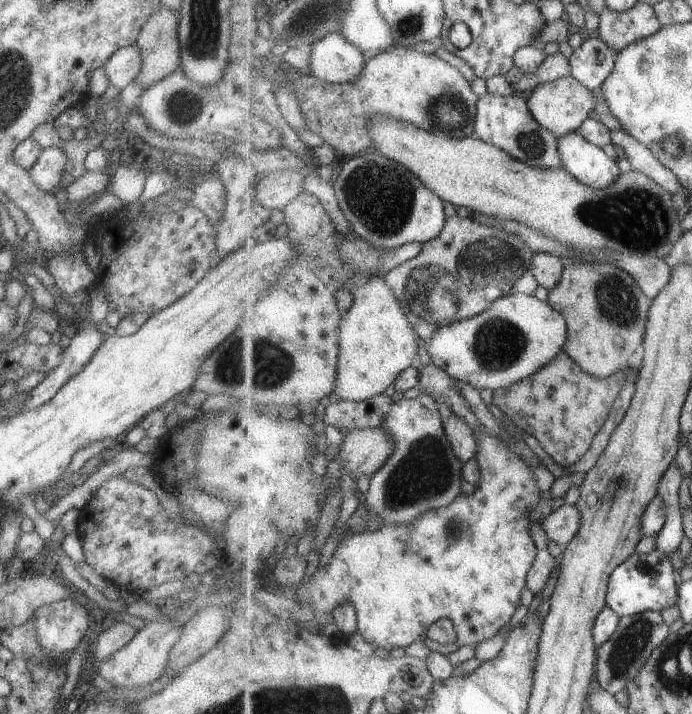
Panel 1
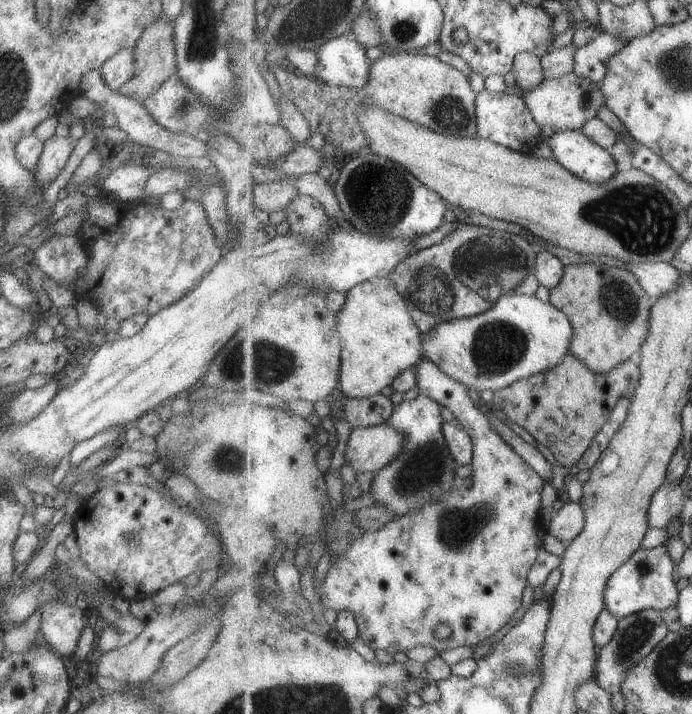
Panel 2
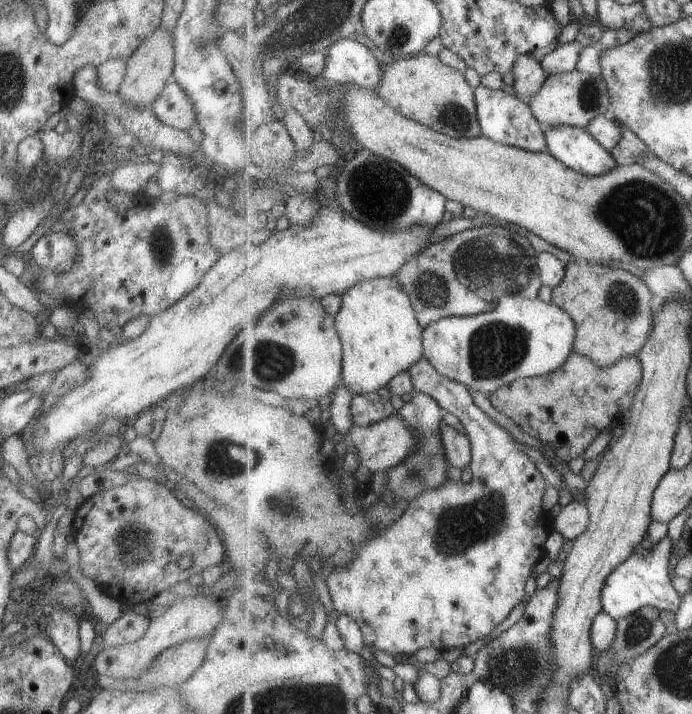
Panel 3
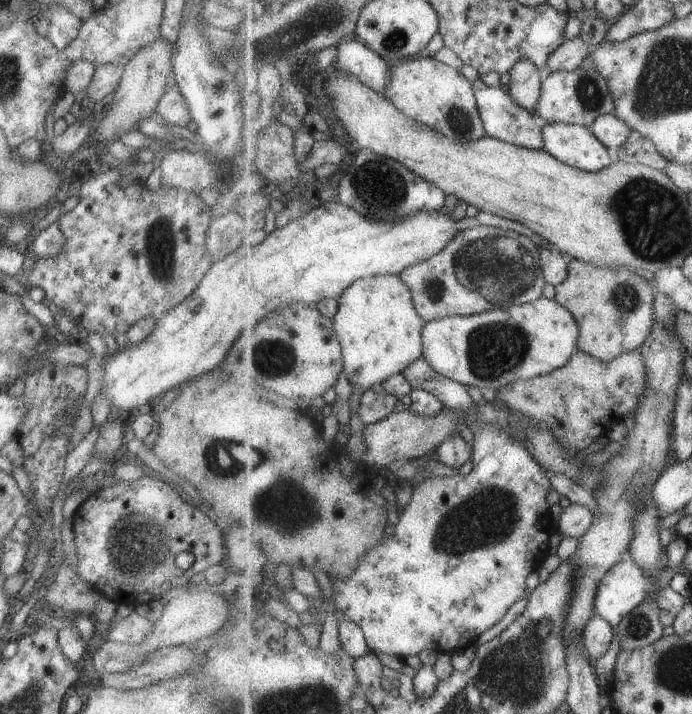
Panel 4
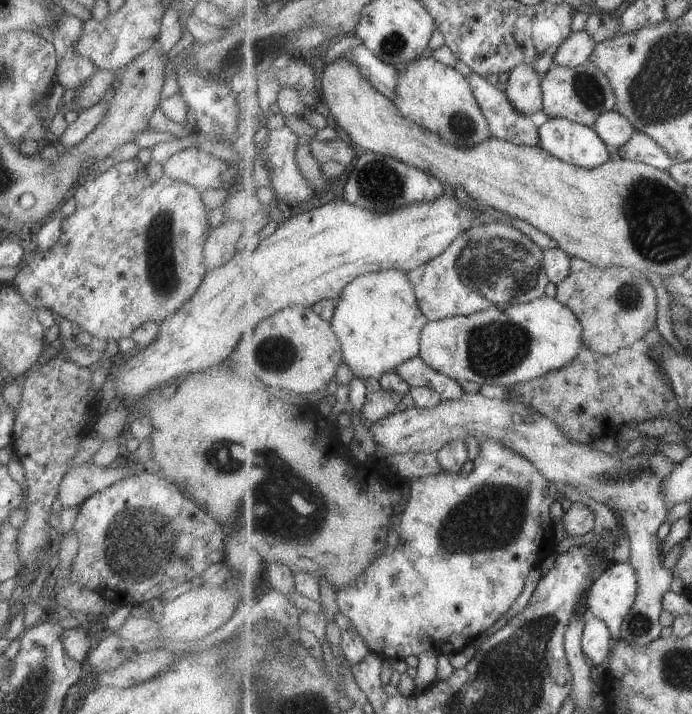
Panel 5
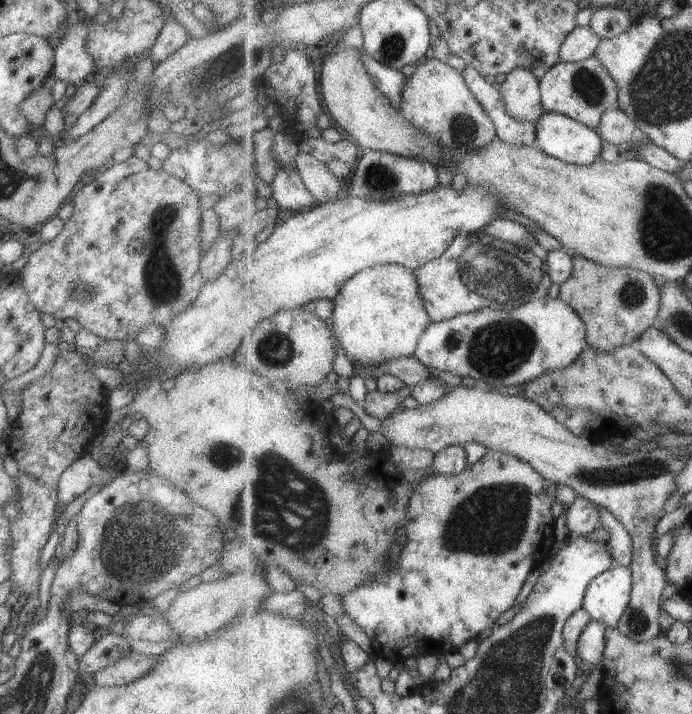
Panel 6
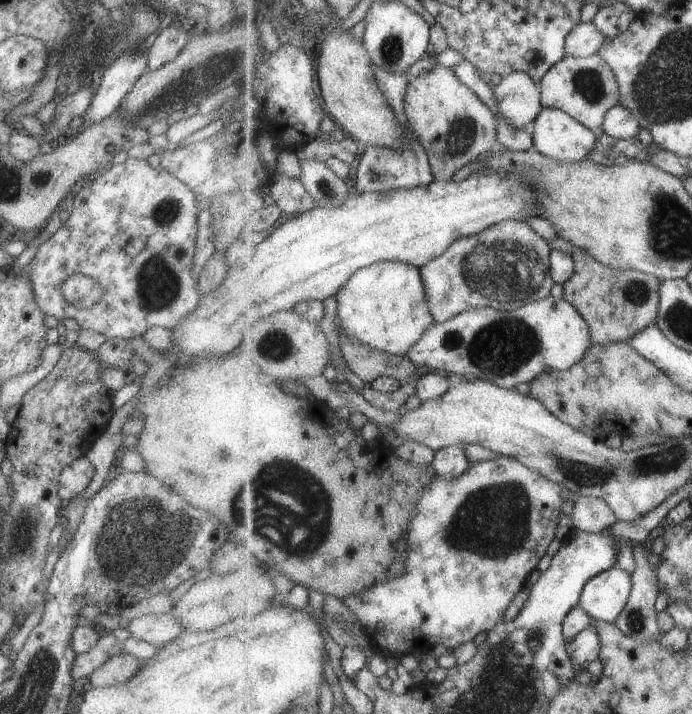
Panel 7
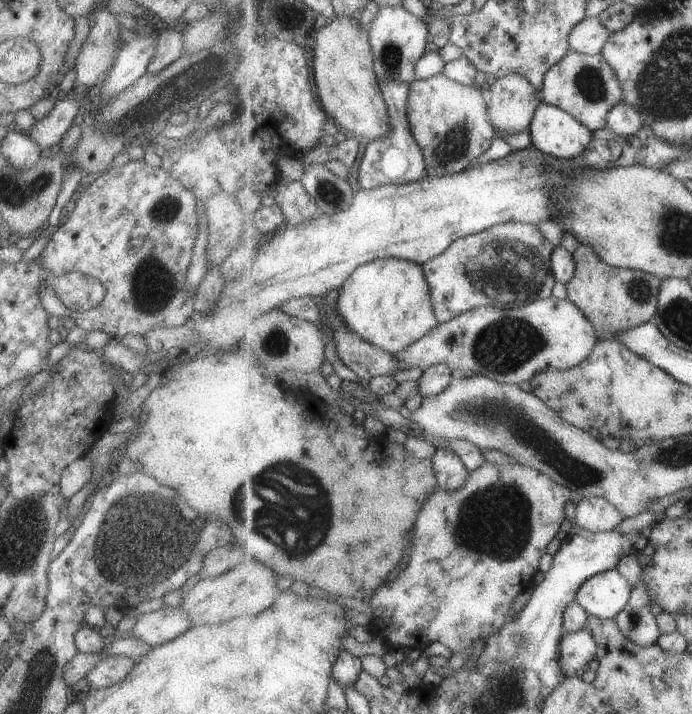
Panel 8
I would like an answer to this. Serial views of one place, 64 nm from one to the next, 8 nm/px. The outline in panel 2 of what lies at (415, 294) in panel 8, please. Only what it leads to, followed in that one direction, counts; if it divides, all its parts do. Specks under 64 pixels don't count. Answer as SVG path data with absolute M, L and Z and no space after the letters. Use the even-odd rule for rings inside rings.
M377 277L348 292L345 308L337 313L342 336L342 371L337 394L367 398L379 394L402 372L416 367L424 356L423 334L411 316L409 302L389 277Z

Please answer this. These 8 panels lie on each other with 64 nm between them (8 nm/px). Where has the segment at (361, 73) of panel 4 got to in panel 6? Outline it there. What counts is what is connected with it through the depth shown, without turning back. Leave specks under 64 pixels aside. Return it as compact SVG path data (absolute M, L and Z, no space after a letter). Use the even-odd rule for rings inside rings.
M364 48L361 49L361 52L363 65L366 66L367 73L373 78L375 85L390 99L393 106L401 110L402 91L407 76L399 69L393 69L384 63L378 62Z

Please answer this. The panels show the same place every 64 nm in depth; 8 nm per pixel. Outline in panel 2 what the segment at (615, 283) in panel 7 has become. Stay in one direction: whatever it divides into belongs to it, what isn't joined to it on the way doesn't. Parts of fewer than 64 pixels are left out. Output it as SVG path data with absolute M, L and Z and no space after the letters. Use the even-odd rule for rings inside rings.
M593 263L567 265L561 284L550 289L549 293L550 303L565 312L570 317L571 324L574 325L575 336L570 353L579 357L579 360L585 361L595 372L609 372L619 364L632 359L635 353L641 352L643 344L650 335L650 318L654 299L642 286L638 276L631 271Z

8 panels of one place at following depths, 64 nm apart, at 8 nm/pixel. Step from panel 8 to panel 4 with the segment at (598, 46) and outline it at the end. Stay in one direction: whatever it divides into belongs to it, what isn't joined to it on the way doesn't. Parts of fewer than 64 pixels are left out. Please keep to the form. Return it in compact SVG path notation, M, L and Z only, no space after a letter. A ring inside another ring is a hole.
M577 35L575 38L566 39L564 43L555 50L554 54L550 56L547 61L547 67L552 72L557 70L572 71L579 68L585 58L589 56L589 51L592 50L585 40Z

